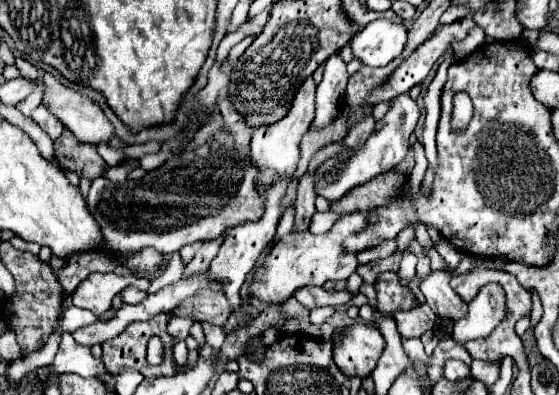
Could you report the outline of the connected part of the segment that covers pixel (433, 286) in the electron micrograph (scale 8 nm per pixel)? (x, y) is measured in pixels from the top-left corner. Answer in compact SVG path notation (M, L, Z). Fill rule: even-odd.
M431 271L421 283L419 289L425 295L425 303L433 309L437 317L447 317L447 319L461 319L465 315L465 303L461 297L449 287L449 279L453 275L447 271Z

